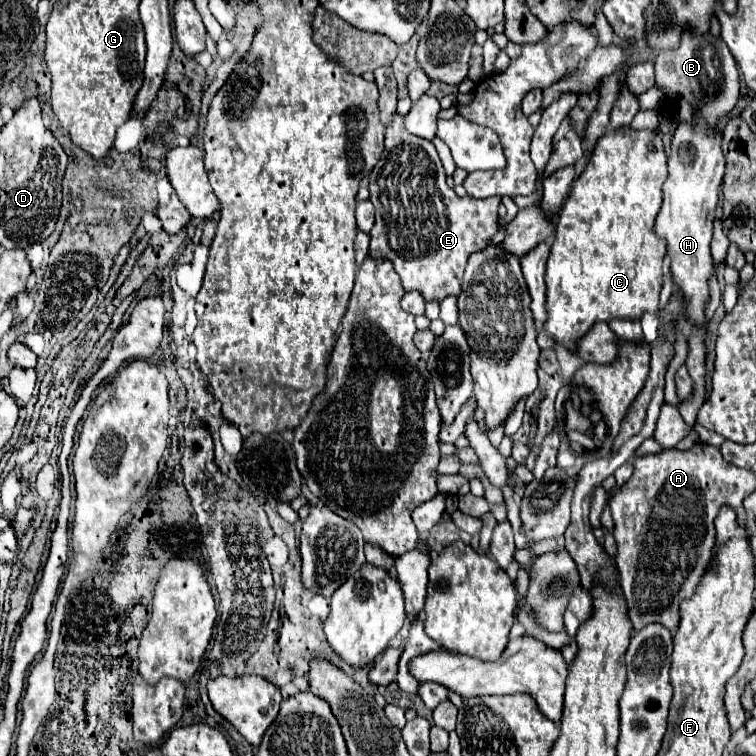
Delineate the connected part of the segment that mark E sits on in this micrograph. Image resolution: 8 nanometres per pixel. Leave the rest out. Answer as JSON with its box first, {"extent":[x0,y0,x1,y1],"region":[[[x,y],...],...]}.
{"extent":[370,113,500,303],"region":[[[394,113],[390,125],[386,125],[386,147],[370,173],[370,201],[376,207],[376,223],[370,231],[370,257],[392,261],[394,271],[402,279],[404,291],[418,291],[426,303],[440,303],[448,295],[458,295],[470,253],[484,249],[486,241],[496,235],[500,197],[458,197],[454,189],[446,185],[446,173],[434,145],[410,135],[404,129],[404,117],[400,113]]]}

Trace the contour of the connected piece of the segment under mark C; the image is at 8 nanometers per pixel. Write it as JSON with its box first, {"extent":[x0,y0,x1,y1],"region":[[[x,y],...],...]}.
{"extent":[544,127,666,351],"region":[[[624,127],[624,129],[612,129],[608,133],[604,133],[604,137],[600,137],[600,141],[596,141],[596,149],[592,149],[588,163],[584,167],[584,171],[574,179],[572,191],[568,195],[568,199],[564,201],[564,207],[556,219],[556,239],[552,243],[550,249],[550,257],[548,257],[548,265],[546,265],[546,309],[548,309],[548,321],[544,325],[544,331],[548,335],[552,335],[558,343],[566,345],[570,351],[574,351],[576,341],[588,333],[588,329],[596,323],[596,321],[610,321],[610,319],[640,319],[646,311],[658,311],[658,295],[662,289],[662,261],[664,261],[664,241],[660,241],[660,237],[656,237],[654,231],[654,221],[656,221],[656,213],[660,211],[662,205],[662,183],[666,181],[666,153],[664,153],[664,145],[662,145],[662,133],[660,129],[642,129],[642,131],[634,131],[632,127]]]}

